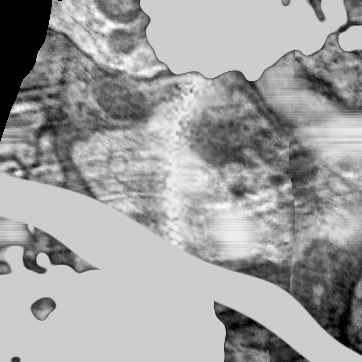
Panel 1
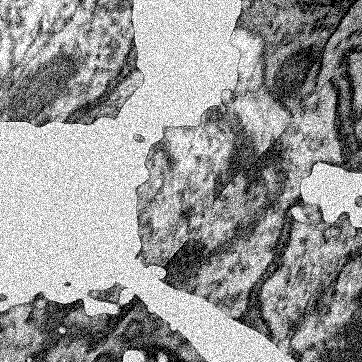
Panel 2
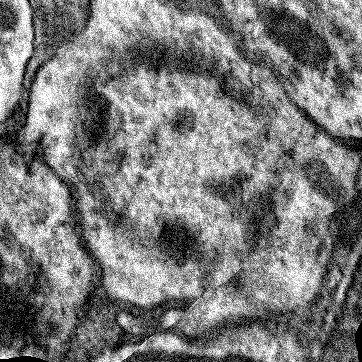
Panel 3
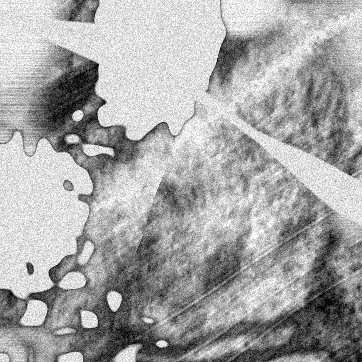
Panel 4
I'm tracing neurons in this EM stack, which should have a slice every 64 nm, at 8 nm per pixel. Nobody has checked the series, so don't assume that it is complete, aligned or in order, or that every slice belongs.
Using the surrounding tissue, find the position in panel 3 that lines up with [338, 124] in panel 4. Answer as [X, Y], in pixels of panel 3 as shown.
[74, 147]

